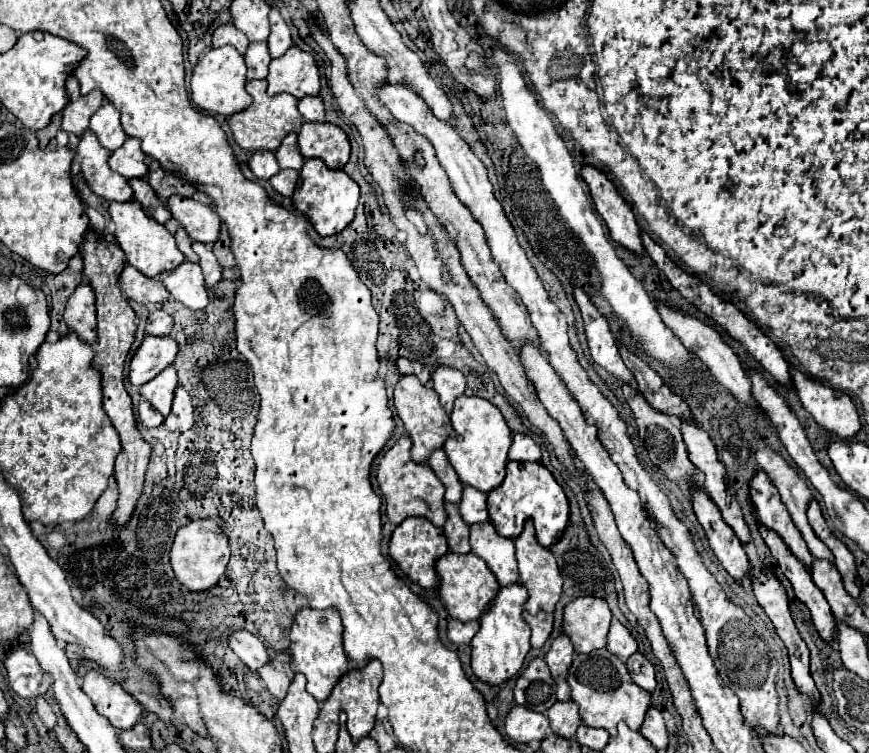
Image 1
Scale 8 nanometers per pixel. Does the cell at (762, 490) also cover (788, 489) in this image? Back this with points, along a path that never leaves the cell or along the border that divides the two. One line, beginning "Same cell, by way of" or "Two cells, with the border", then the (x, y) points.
Two cells, with the border (760, 470), (767, 474), (771, 483), (778, 489), (781, 501), (785, 504), (793, 523), (801, 532), (811, 555), (815, 559)

